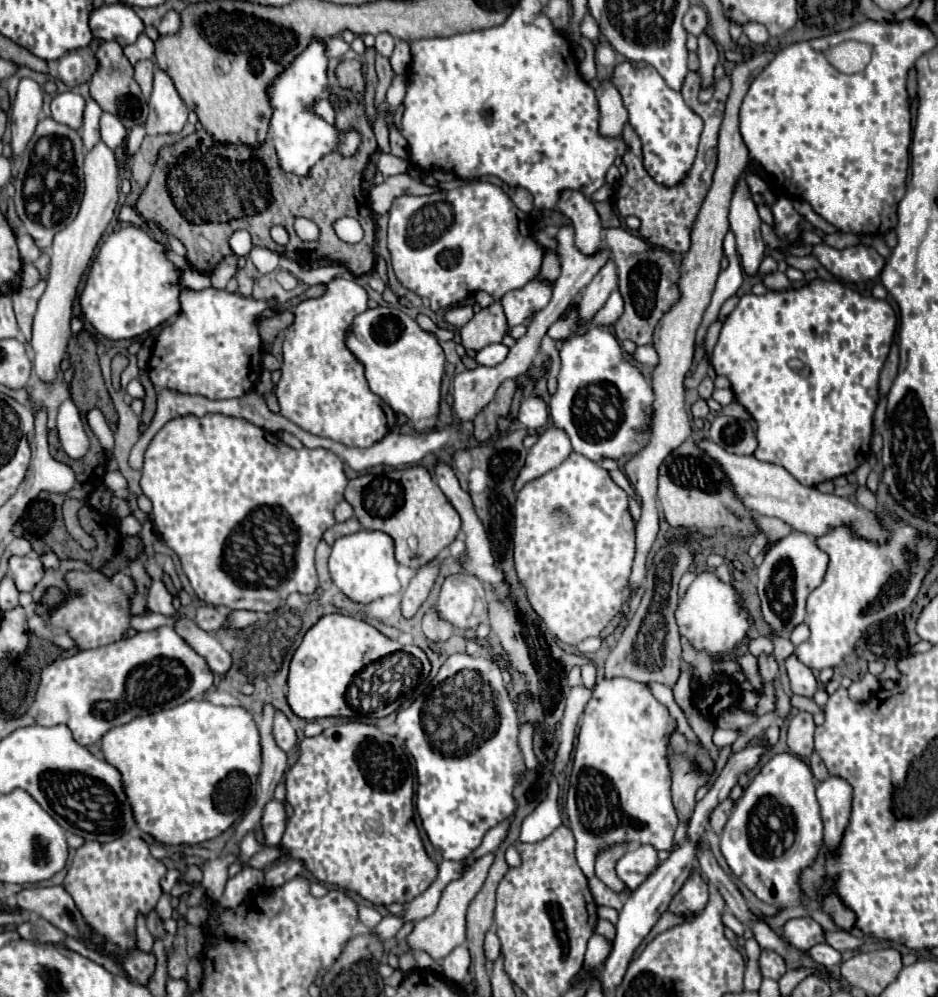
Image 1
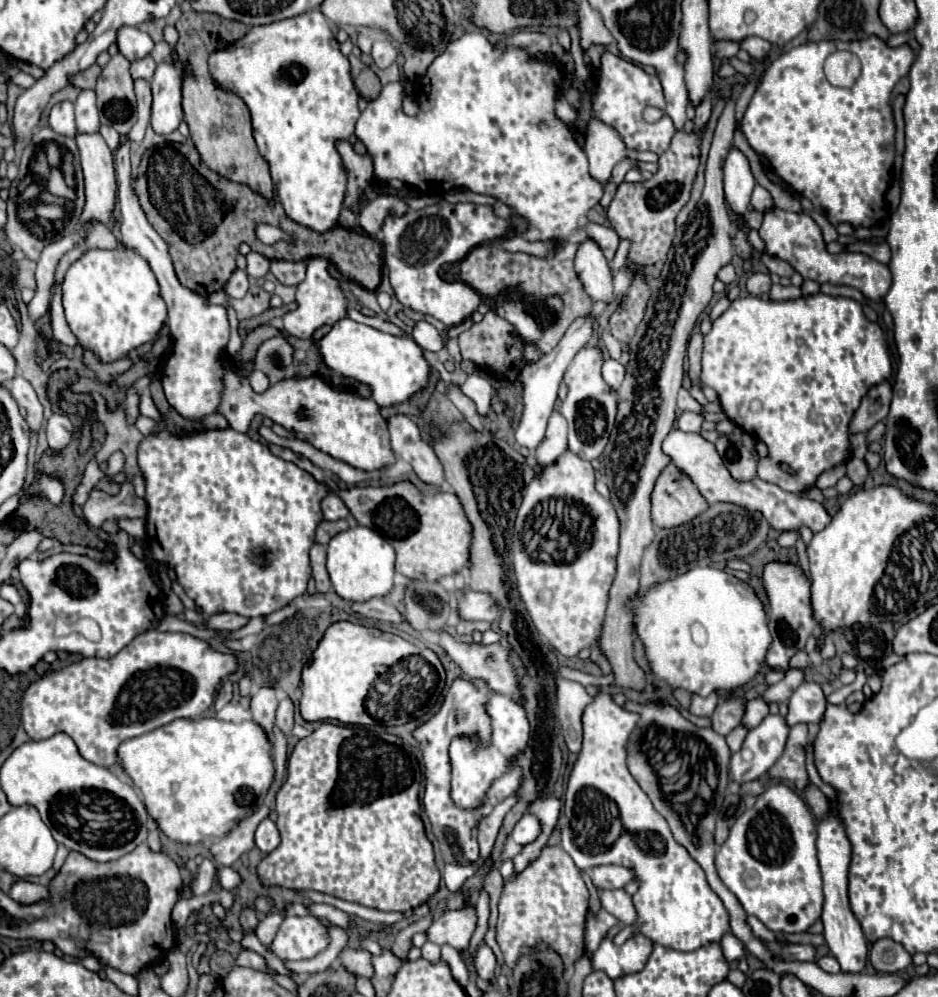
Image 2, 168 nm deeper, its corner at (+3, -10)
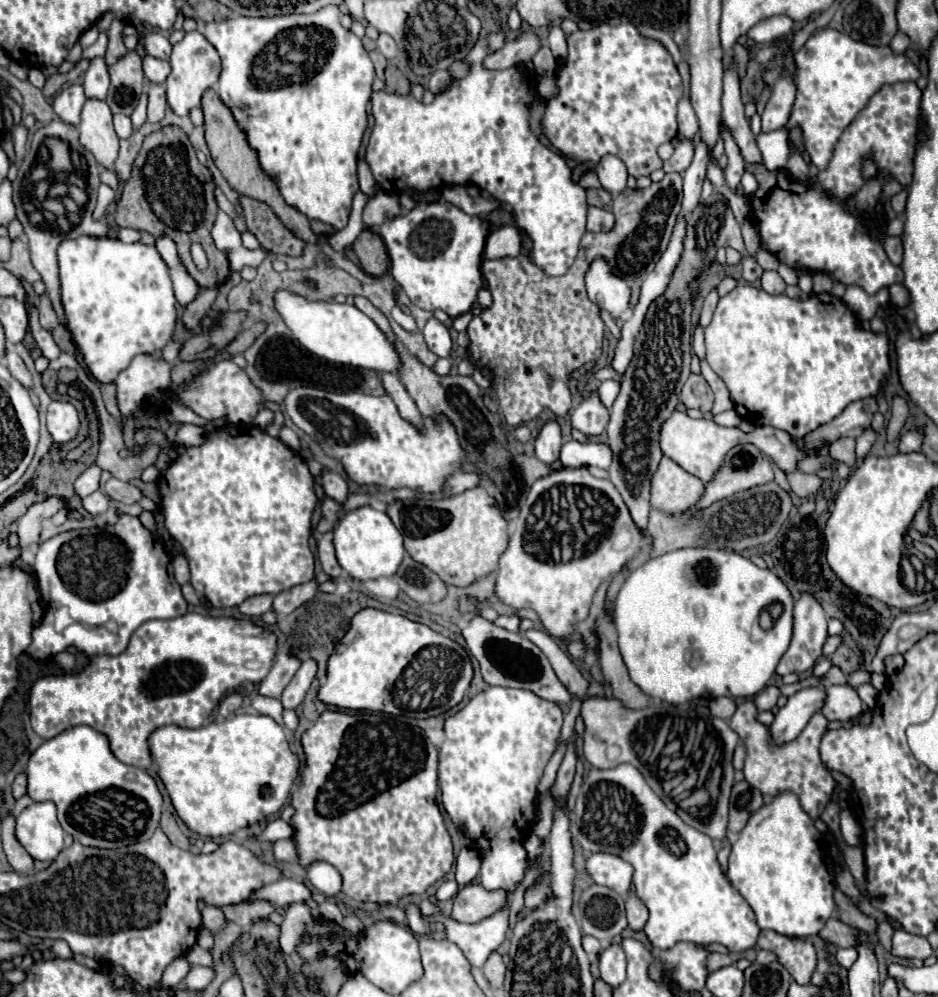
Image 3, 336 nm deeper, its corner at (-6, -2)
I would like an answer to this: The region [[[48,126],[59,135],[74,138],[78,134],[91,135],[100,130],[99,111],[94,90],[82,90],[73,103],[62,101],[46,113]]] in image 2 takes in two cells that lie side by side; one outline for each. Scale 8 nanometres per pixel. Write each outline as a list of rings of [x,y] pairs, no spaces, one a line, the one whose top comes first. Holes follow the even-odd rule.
[[[82,90],[74,102],[76,130],[78,134],[91,135],[100,130],[99,111],[94,90]]]
[[[68,100],[57,103],[51,110],[47,111],[46,117],[47,114],[49,114],[49,121],[46,121],[46,124],[51,126],[52,131],[70,138],[78,135],[73,102]]]

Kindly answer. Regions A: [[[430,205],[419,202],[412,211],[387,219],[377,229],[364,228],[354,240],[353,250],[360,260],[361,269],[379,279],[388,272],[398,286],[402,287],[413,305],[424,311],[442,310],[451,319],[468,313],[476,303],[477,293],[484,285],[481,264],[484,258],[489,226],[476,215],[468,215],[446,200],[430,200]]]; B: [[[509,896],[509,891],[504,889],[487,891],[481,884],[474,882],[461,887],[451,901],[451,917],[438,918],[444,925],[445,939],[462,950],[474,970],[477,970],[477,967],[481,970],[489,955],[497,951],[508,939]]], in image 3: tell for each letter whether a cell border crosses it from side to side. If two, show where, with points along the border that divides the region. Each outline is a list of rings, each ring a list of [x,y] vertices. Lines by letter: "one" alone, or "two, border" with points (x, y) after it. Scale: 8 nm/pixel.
A: two, border (375, 229), (385, 247), (388, 257), (388, 271)
B: two, border (507, 906), (500, 908), (478, 922), (466, 923), (450, 917)

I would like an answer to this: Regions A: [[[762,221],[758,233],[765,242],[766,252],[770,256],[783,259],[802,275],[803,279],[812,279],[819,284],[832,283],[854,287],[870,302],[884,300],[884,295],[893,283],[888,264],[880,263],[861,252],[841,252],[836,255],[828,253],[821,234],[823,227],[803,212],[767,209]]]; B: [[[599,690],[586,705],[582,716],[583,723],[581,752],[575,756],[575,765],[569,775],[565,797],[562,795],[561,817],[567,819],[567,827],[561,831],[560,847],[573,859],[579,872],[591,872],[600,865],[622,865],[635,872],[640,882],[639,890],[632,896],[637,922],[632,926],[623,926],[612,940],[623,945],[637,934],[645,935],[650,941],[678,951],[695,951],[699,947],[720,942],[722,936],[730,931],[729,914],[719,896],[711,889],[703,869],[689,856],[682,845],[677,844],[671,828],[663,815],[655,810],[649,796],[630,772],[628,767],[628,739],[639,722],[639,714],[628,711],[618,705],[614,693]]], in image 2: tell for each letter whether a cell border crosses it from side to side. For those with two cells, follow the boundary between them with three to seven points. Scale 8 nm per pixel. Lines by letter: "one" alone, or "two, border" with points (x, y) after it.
A: one
B: one

